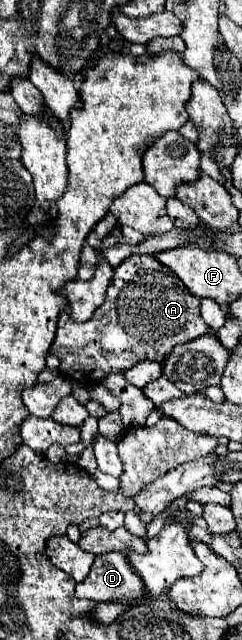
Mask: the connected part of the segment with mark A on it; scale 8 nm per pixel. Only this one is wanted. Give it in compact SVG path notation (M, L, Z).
M133 255L115 269L107 299L89 321L71 321L67 309L61 311L51 351L61 359L63 375L81 383L99 383L109 373L129 369L143 359L161 363L173 345L197 339L207 331L209 327L199 315L199 299L183 281L153 255Z

